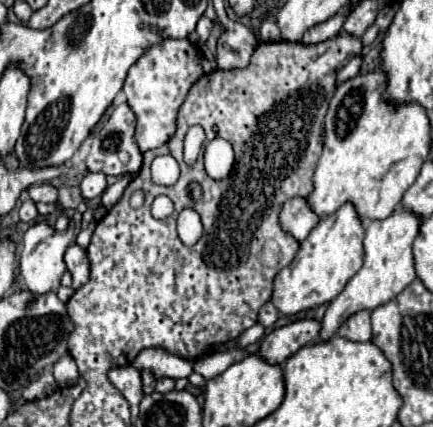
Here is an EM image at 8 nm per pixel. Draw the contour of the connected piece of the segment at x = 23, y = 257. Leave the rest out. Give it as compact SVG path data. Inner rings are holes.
M37 221L25 231L21 253L19 253L19 273L33 293L47 293L47 291L59 289L61 277L67 269L63 255L65 255L65 249L71 245L73 237L75 237L75 233L57 231L47 221Z

